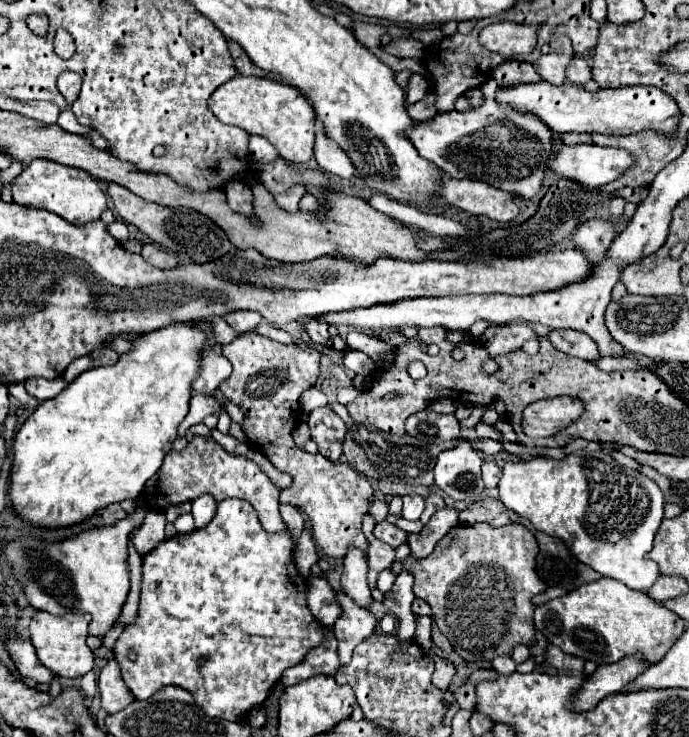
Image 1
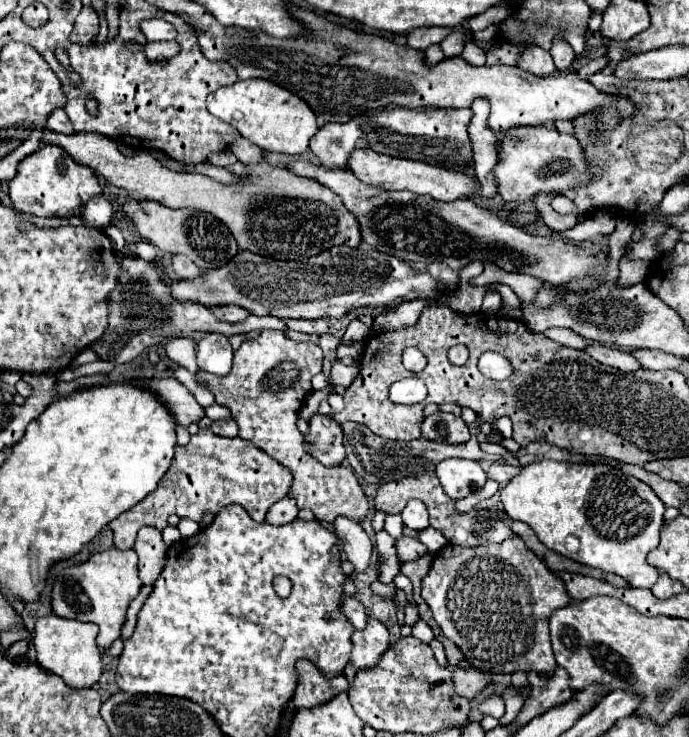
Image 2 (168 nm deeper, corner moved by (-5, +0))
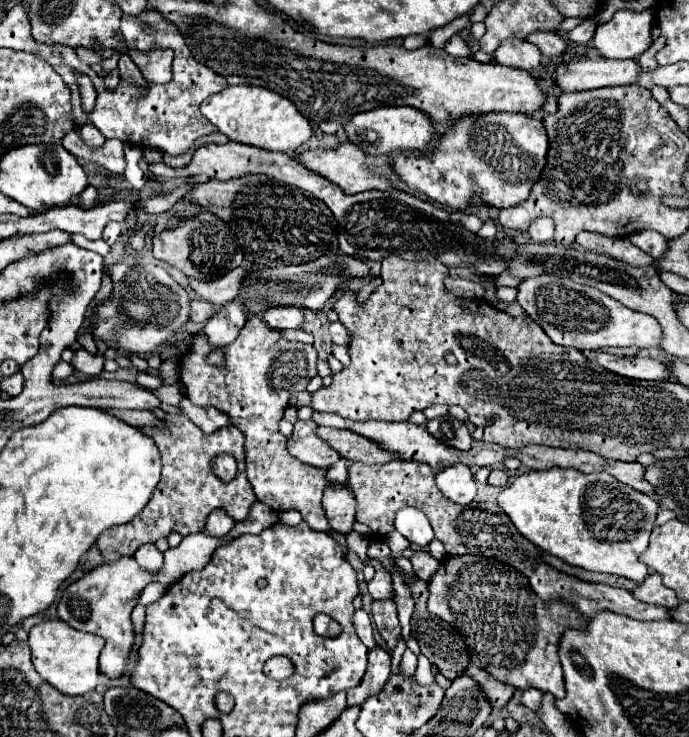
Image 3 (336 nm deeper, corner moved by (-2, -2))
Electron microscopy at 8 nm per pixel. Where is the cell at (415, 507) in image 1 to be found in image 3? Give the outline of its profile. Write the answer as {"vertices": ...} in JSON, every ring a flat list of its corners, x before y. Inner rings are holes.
{"vertices":[[405,506,397,512,395,528,413,544,419,544,419,548,427,546,433,540,433,530,429,526,427,516,419,508]]}

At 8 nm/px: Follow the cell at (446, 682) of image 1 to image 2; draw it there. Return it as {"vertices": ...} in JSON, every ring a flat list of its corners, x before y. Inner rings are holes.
{"vertices":[[462,664,454,672,454,690,468,700,474,700,490,682,492,682,490,676,486,676,484,672,478,672,470,664]]}

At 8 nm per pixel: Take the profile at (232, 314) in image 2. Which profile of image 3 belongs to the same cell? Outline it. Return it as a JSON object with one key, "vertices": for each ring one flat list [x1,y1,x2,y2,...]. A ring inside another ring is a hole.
{"vertices":[[191,300,191,302,193,302,193,304,191,304,191,308,193,308,193,312,191,312,191,320,193,320,193,322,205,324,207,320,211,320,211,318,219,312,217,306,213,306,213,304,205,302,205,300]]}

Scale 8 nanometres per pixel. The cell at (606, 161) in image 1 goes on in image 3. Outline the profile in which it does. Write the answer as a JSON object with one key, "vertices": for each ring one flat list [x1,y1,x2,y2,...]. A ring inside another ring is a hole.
{"vertices":[[495,112,491,116,467,116,467,120,459,120,457,128,451,132,445,132,441,142,435,146,431,154,425,156,413,156,413,154,401,154,395,158,395,170,401,174,401,178,415,190,427,194,431,200,437,200,441,204,447,204,451,208,463,210,471,194,479,194,487,206,495,208,511,208,523,200,527,200,533,184,541,178,543,168,547,164,547,152,549,152,549,136,543,128,543,122,527,116,527,114,507,114,507,112]]}

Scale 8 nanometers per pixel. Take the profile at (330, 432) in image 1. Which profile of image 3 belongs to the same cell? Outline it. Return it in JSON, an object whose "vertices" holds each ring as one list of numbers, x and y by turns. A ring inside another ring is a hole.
{"vertices":[[299,420,295,424,293,434,287,440,287,448,301,462,307,462,317,468,329,468,331,464,341,460,339,452,335,452,325,440,317,436,317,424,313,420]]}

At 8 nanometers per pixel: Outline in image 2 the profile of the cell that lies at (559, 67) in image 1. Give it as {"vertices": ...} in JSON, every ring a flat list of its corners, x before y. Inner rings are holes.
{"vertices":[[530,46,530,48,522,48,520,58,518,58,518,66,530,74,540,74,540,76,550,76,556,72,556,66,552,62,552,56,542,50,540,46]]}

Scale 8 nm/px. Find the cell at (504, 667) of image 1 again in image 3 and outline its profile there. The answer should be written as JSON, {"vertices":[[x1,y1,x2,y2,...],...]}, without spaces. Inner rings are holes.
{"vertices":[[527,688,527,690,521,690,521,704,525,704,527,708,531,710,537,710,539,708,539,702,541,702,541,692,535,690,535,688]]}

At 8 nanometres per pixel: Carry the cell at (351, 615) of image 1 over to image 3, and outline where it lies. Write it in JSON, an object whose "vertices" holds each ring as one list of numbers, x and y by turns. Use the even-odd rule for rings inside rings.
{"vertices":[[377,644,367,654,365,676,361,678,361,682,357,686,347,690,347,704,359,706,367,696,381,692,389,674,391,674,391,654,387,654,387,650]]}

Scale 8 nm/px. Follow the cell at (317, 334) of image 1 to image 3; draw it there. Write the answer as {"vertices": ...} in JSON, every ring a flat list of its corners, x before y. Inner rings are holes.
{"vertices":[[273,308,263,318,275,330,303,328,303,322,305,322,305,314,301,310,295,310,295,308]]}

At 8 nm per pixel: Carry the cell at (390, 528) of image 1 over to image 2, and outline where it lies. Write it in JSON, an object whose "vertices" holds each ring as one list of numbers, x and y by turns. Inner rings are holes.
{"vertices":[[402,536,400,540,396,540,396,552,398,552,400,562,418,560,424,554,428,554,426,546,422,546,422,542,418,542,418,538,410,538,410,536]]}

